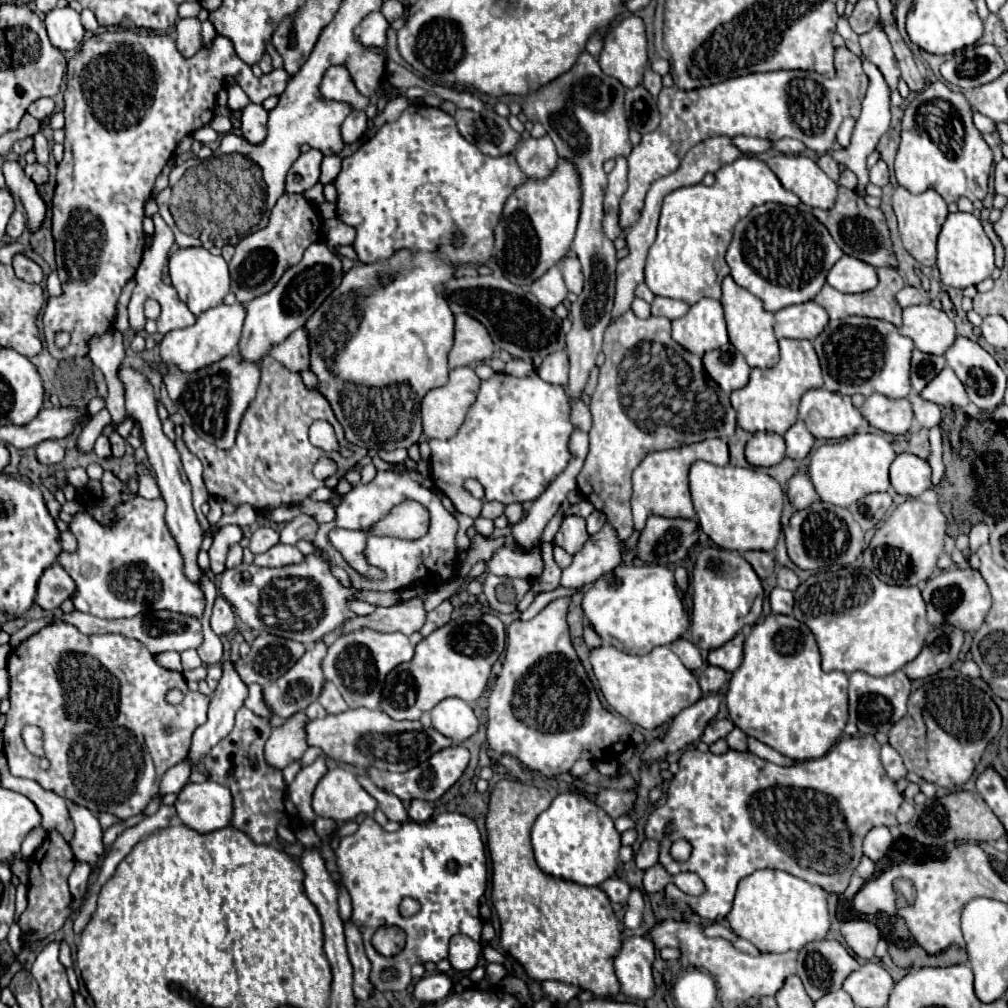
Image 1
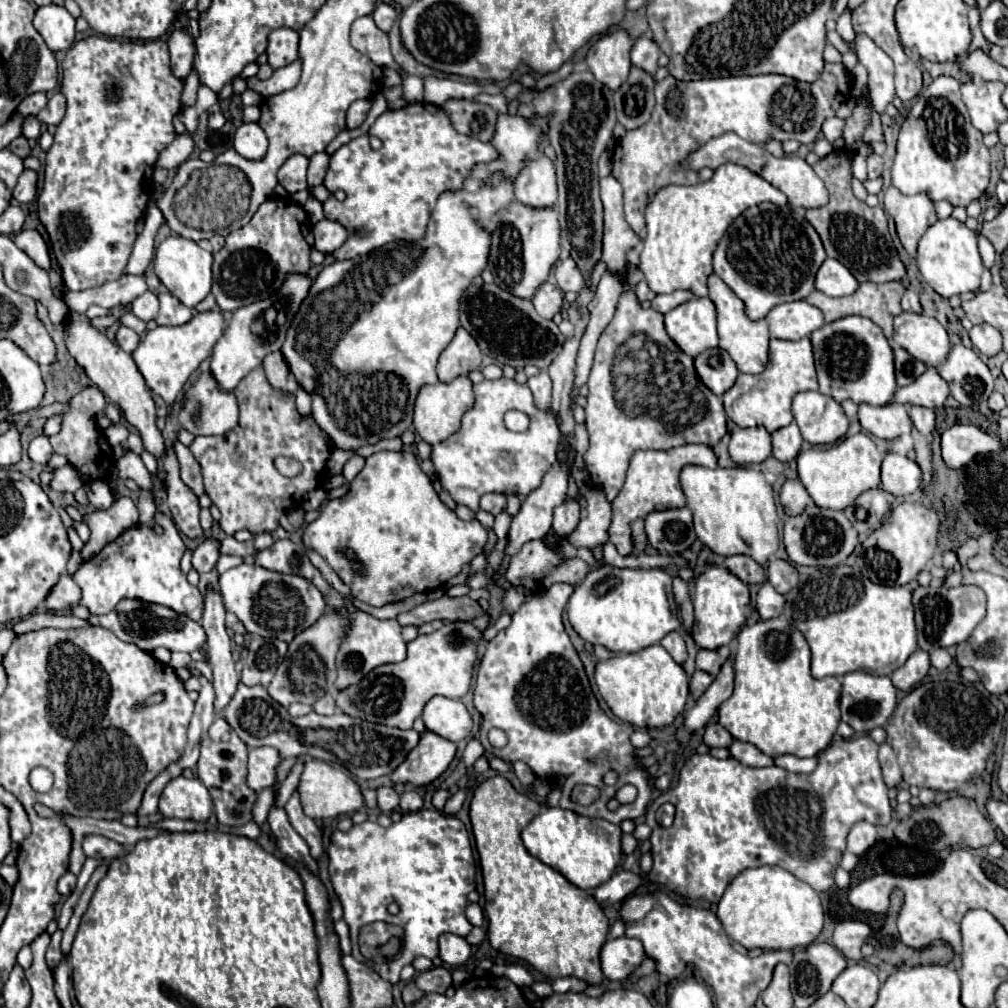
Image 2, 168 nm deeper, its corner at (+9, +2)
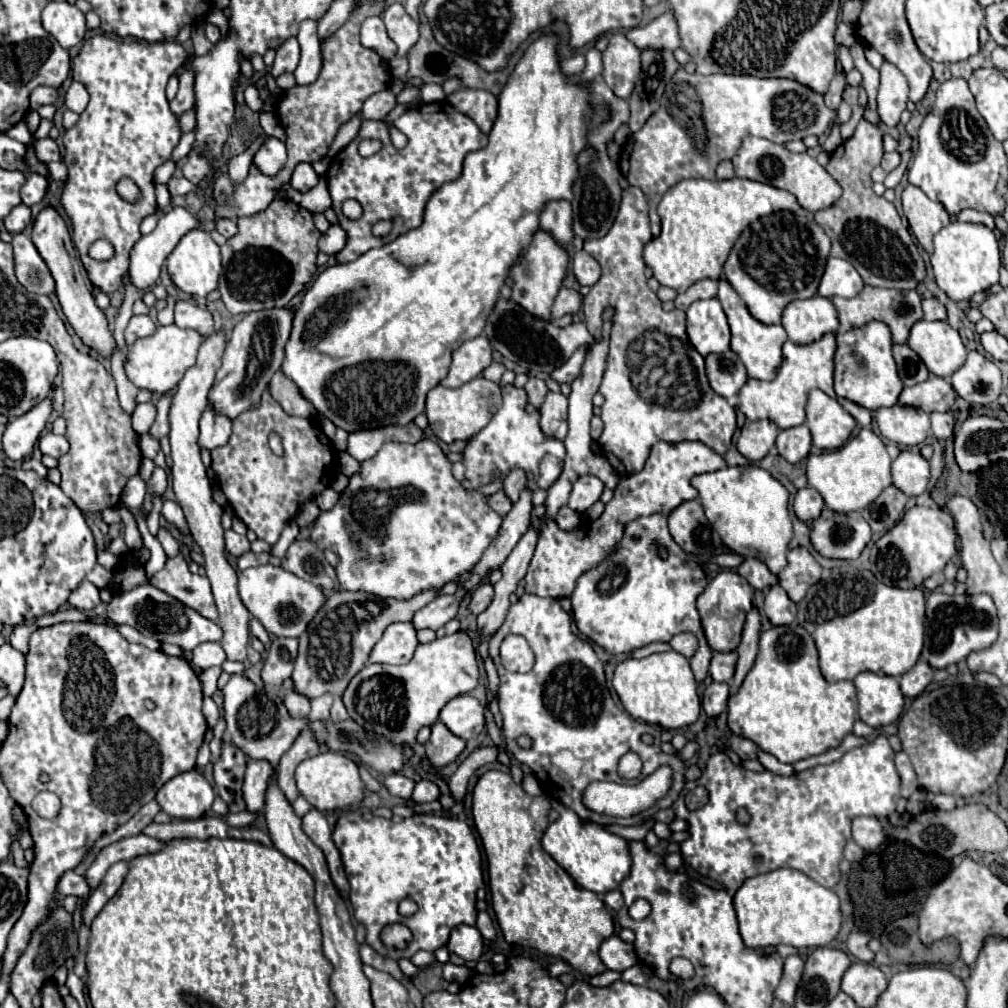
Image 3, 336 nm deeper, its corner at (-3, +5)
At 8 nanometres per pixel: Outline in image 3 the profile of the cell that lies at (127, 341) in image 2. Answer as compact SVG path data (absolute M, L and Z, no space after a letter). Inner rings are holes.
M133 316L127 330L125 330L125 342L131 348L135 344L135 340L151 336L155 332L155 324L151 322L149 316Z

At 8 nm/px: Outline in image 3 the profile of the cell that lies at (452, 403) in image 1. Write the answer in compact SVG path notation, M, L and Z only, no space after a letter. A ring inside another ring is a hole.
M477 376L469 380L467 384L459 388L445 388L445 386L435 386L427 394L427 418L429 418L429 428L433 434L451 444L453 440L469 440L473 434L477 434L481 428L487 426L487 422L493 418L493 414L499 410L501 402L501 388L499 384Z

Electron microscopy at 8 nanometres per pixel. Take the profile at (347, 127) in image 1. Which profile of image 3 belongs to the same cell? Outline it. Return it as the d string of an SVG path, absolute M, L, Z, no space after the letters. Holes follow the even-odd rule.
M383 90L373 94L371 98L365 100L363 108L361 108L361 118L365 120L383 120L391 108L395 106L395 94L391 90Z

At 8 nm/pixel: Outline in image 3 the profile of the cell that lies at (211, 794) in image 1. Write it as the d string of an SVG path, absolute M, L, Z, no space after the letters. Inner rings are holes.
M189 770L171 778L155 798L171 818L203 818L211 812L215 794L201 772Z

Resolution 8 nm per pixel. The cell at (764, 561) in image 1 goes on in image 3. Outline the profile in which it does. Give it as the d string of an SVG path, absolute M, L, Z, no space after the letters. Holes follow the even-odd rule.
M745 558L737 572L755 588L755 590L761 590L765 586L773 586L777 584L777 576L759 560L759 558Z

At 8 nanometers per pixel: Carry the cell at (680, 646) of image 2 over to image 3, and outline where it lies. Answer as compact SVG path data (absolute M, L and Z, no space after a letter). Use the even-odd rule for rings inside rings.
M681 632L681 634L673 636L669 644L671 644L671 648L673 648L675 652L683 654L685 658L691 658L691 656L695 654L695 650L697 650L697 638L695 638L695 634L691 634L691 632Z

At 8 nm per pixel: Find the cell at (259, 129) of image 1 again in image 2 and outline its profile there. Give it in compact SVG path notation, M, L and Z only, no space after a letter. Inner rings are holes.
M243 123L235 133L235 151L251 161L259 161L267 153L267 137L257 123Z

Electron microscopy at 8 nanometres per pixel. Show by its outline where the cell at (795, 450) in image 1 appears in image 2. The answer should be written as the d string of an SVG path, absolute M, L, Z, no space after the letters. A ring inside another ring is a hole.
M791 423L791 425L783 427L783 429L773 431L771 439L773 439L773 457L783 461L783 463L793 461L801 451L803 439L801 439L797 423Z

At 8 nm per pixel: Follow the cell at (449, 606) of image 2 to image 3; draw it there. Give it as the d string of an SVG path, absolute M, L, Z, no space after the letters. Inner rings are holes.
M481 584L481 586L477 586L471 592L471 600L469 600L469 606L467 608L473 614L481 614L489 606L491 598L493 598L493 586L491 584Z

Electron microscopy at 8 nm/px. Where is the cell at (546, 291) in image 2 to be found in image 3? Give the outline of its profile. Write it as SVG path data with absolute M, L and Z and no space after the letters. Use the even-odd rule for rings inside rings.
M561 288L555 302L553 302L553 308L551 308L551 318L557 320L565 314L575 314L579 312L581 308L581 296L577 290L573 288Z

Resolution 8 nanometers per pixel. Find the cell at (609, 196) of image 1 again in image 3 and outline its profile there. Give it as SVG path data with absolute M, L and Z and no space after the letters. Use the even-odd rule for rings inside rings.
M629 186L627 190L623 190L621 208L609 234L605 238L585 242L585 252L593 256L601 266L599 282L583 298L583 304L599 308L585 306L585 322L593 320L593 310L601 310L603 308L601 304L609 304L615 308L607 370L603 374L603 382L599 388L599 392L605 396L605 404L601 406L601 420L605 422L605 428L599 438L599 448L601 456L607 458L607 462L619 476L631 476L641 472L649 458L651 446L661 440L665 442L699 440L709 448L713 448L717 454L725 454L727 448L731 446L731 438L737 428L735 408L729 406L729 402L709 386L709 380L705 376L705 362L701 354L691 346L685 334L685 312L677 308L671 312L663 312L661 300L647 286L643 248L651 238L653 236L649 230L645 196L639 188Z

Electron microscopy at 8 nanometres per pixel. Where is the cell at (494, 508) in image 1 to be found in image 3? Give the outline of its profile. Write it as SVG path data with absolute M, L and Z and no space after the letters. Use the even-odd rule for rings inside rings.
M511 470L511 474L503 480L503 492L511 502L519 500L519 494L525 490L525 486L527 486L527 476L523 474L523 470Z

